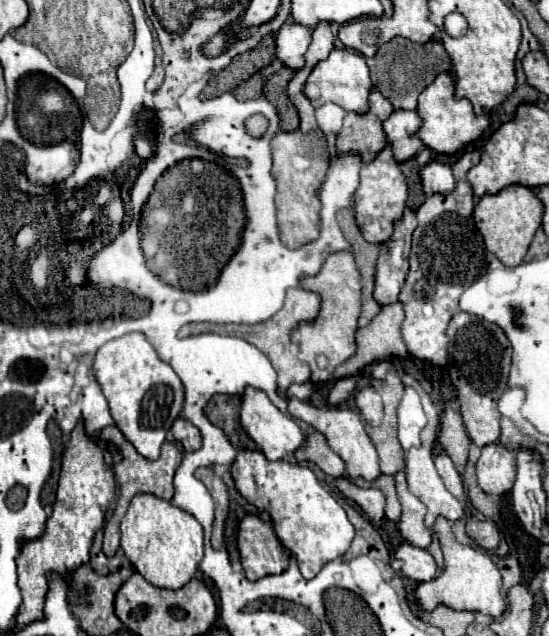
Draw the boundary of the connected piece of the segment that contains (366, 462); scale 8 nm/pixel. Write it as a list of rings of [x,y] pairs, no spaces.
[[[289,398],[287,410],[291,412],[293,418],[305,420],[307,424],[311,424],[315,430],[319,430],[327,438],[327,444],[343,458],[349,478],[363,476],[365,480],[375,480],[379,476],[377,450],[375,450],[371,438],[367,436],[367,432],[363,428],[363,422],[361,422],[361,416],[357,412],[347,410],[347,408],[325,408],[325,410],[321,410],[321,408],[311,406],[309,402],[301,402],[297,398]]]

